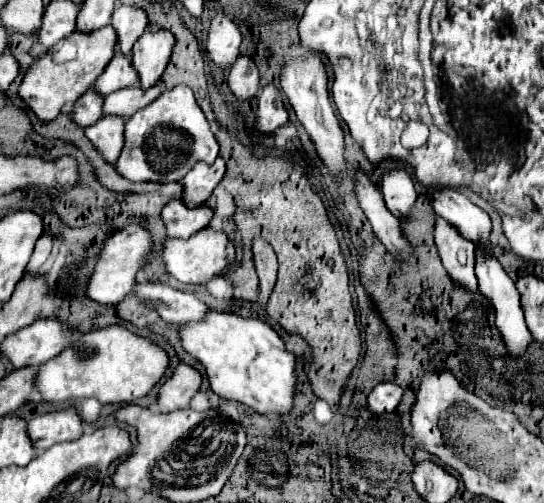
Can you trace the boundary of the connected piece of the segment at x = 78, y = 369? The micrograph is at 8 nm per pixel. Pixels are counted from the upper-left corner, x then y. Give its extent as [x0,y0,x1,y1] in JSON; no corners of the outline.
[34,326,168,404]

